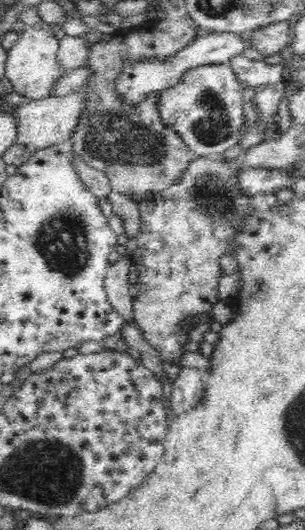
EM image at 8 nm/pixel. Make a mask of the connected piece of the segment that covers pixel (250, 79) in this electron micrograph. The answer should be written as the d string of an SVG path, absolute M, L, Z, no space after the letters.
M235 56L230 61L231 68L242 84L244 90L253 89L261 85L276 84L283 81L283 68L287 64L272 65L261 60L249 60L244 56Z

